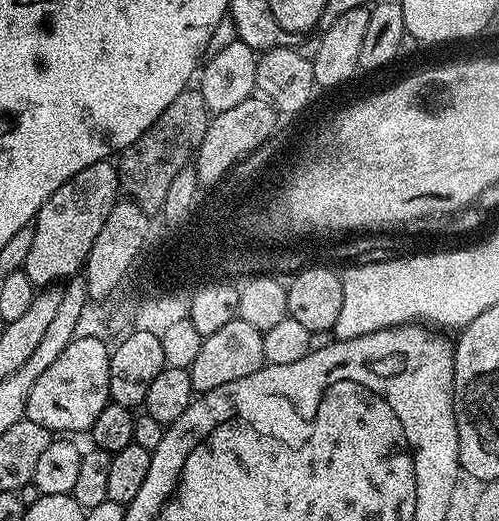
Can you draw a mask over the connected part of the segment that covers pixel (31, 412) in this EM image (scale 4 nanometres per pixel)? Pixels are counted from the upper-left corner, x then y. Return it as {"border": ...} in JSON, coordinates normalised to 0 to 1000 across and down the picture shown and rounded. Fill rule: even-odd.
{"border":[[[186,647],[144,651],[142,658],[106,695],[106,701],[100,701],[98,708],[90,708],[82,724],[74,724],[72,735],[64,739],[52,772],[50,800],[104,831],[180,829],[182,820],[194,808],[194,800],[202,800],[202,785],[214,781],[222,764],[218,754],[220,691],[218,666],[212,658],[190,653]]]}

